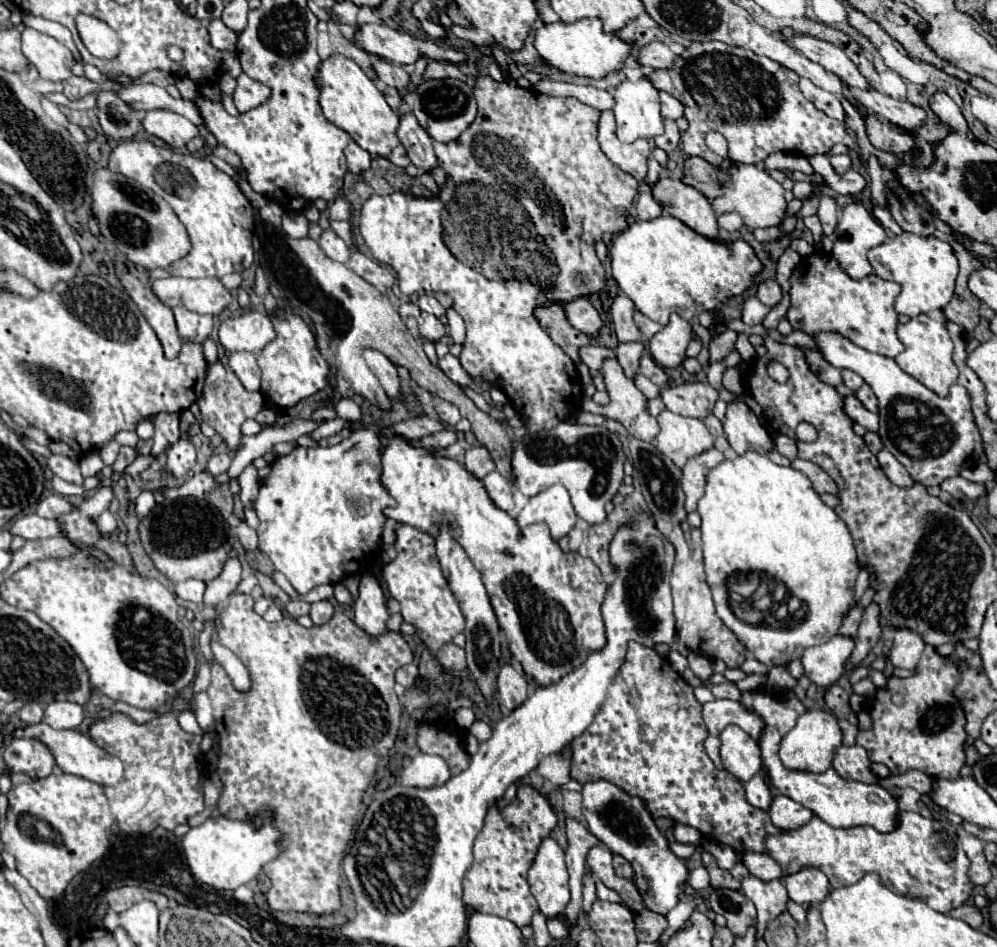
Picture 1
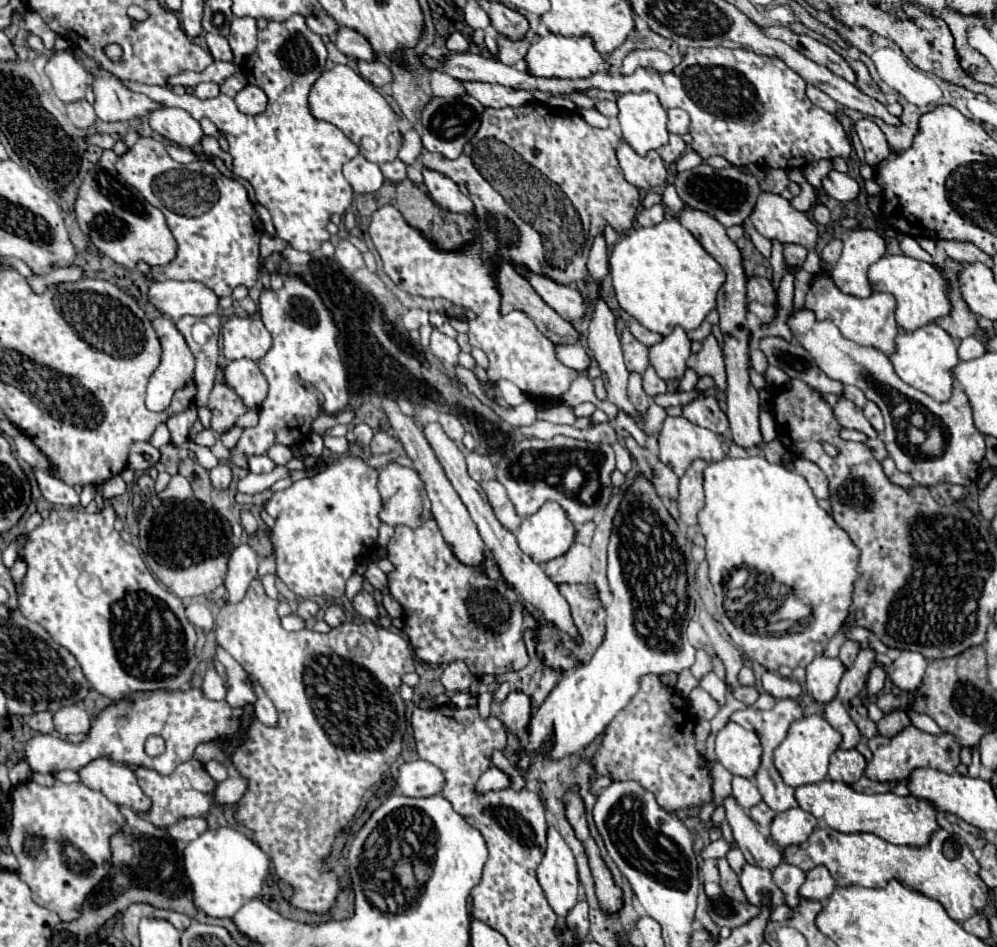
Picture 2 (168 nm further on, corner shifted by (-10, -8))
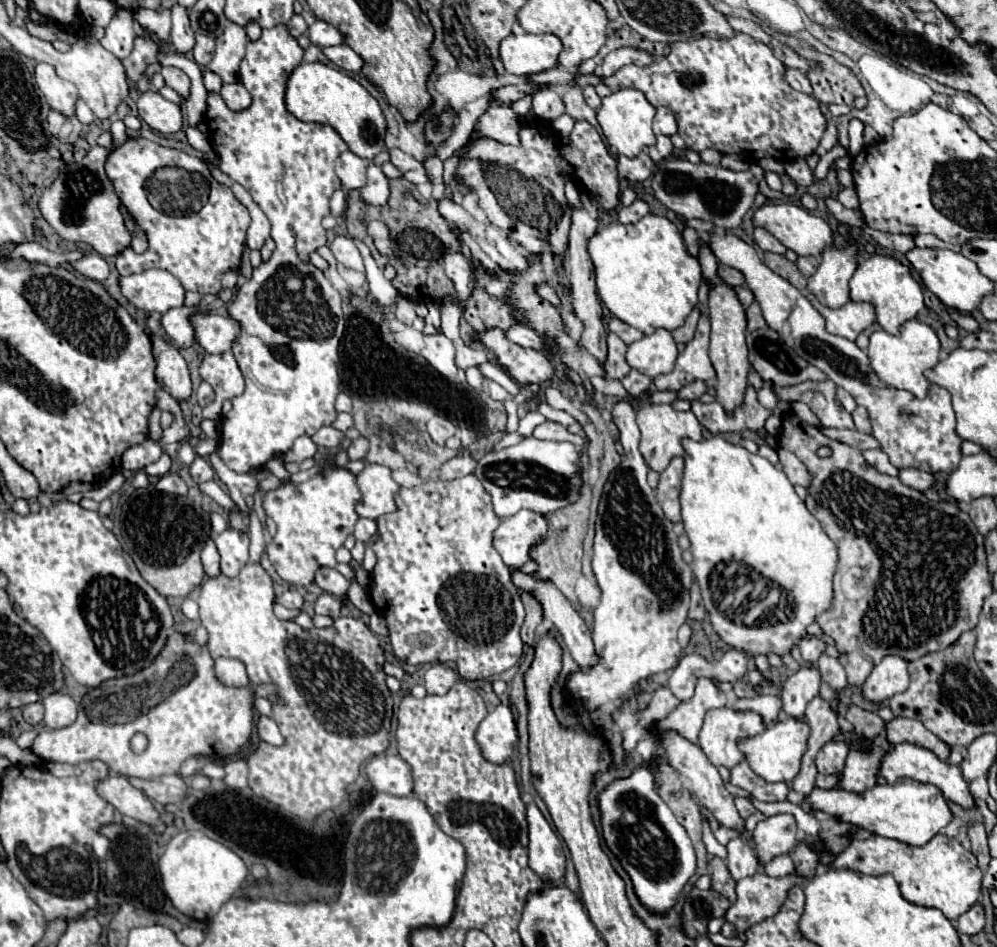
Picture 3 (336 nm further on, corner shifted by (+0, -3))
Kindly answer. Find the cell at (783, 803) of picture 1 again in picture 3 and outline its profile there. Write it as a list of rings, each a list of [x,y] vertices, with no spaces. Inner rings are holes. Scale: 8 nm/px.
[[[778,814],[758,822],[752,832],[754,852],[760,862],[768,862],[774,856],[788,854],[798,842],[798,828],[792,814]]]

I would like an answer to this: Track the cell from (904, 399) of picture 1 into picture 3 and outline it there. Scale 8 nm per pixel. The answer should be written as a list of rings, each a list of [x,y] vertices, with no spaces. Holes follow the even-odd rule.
[[[712,232],[706,240],[716,254],[718,262],[738,268],[746,276],[748,288],[754,292],[762,314],[772,330],[776,330],[782,340],[806,362],[820,368],[836,386],[848,390],[854,400],[866,406],[872,422],[872,434],[880,442],[882,450],[888,454],[890,462],[898,468],[916,468],[926,472],[954,472],[962,458],[962,438],[956,434],[956,416],[952,408],[950,392],[942,386],[932,384],[928,396],[924,400],[916,398],[906,390],[898,390],[894,386],[884,384],[870,366],[870,358],[864,350],[842,336],[834,336],[826,330],[826,322],[822,314],[810,304],[810,300],[800,294],[790,282],[774,274],[756,254],[752,246],[742,242],[732,234],[716,234]]]

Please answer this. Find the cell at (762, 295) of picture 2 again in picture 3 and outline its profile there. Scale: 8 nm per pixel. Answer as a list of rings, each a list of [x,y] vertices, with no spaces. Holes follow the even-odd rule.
[[[720,264],[720,266],[718,266],[718,276],[720,276],[728,286],[732,286],[732,288],[736,288],[736,286],[744,286],[744,288],[746,288],[746,278],[744,278],[744,274],[742,274],[740,270],[732,268],[732,266]]]

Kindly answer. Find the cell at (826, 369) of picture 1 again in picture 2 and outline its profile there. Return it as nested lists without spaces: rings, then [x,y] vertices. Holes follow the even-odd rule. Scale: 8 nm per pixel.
[[[762,337],[760,349],[768,359],[768,365],[782,369],[790,379],[800,379],[818,393],[842,395],[842,383],[830,379],[814,361],[812,355],[782,337]]]

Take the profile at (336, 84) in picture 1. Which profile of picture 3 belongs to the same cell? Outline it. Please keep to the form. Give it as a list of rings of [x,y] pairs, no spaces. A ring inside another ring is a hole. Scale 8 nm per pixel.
[[[302,62],[290,76],[286,86],[286,108],[302,122],[330,124],[348,148],[366,160],[376,158],[384,150],[386,120],[376,98],[352,76],[320,62]]]

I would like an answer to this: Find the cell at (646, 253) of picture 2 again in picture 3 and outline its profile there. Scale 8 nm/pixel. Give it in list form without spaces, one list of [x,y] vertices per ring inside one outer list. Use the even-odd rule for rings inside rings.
[[[648,214],[636,224],[612,222],[588,242],[594,262],[596,288],[604,306],[622,322],[650,334],[658,328],[680,328],[698,302],[702,266],[692,256],[676,224],[666,216]]]

